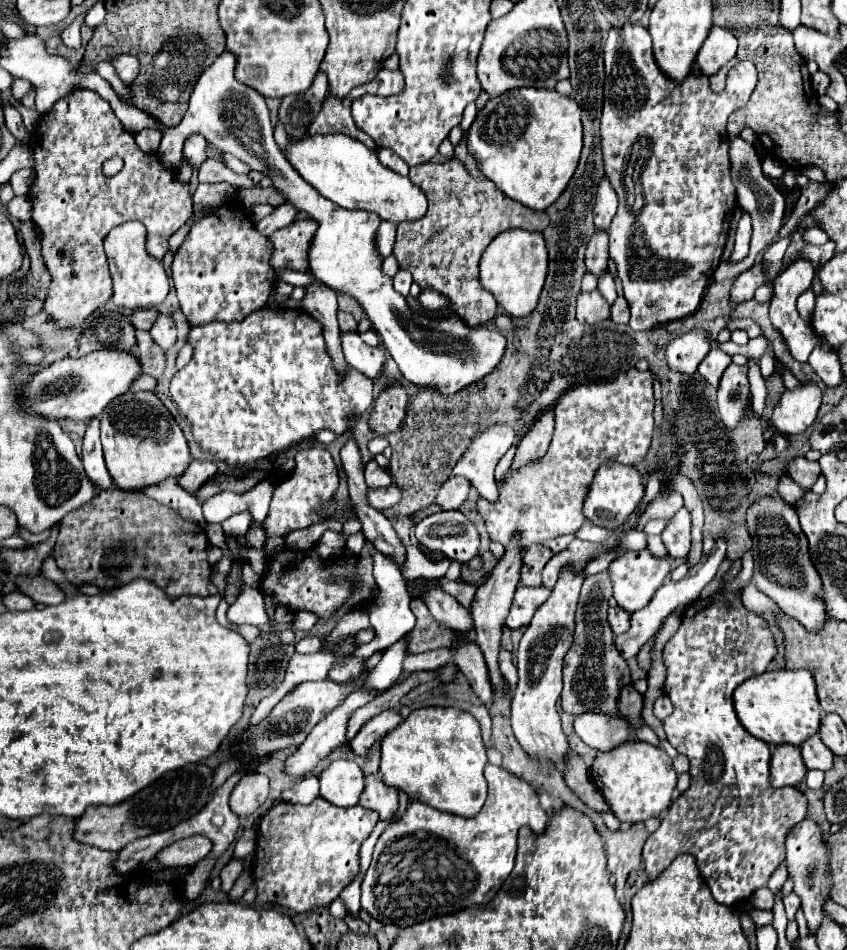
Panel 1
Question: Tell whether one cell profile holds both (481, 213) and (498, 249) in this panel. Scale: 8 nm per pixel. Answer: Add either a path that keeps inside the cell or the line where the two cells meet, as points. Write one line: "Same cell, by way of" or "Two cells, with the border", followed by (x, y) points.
Two cells, with the border (484, 286), (480, 283), (479, 264), (481, 256), (488, 248), (491, 240), (494, 240), (495, 236), (498, 236), (501, 232), (513, 228), (533, 231)

